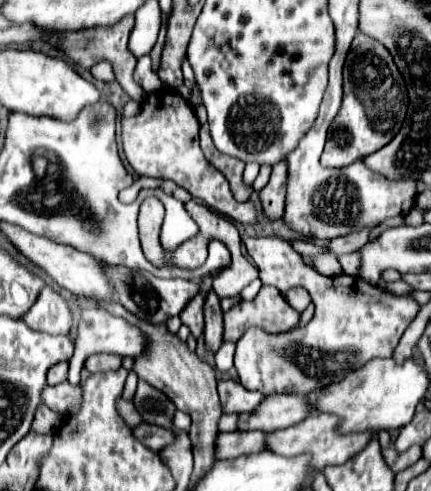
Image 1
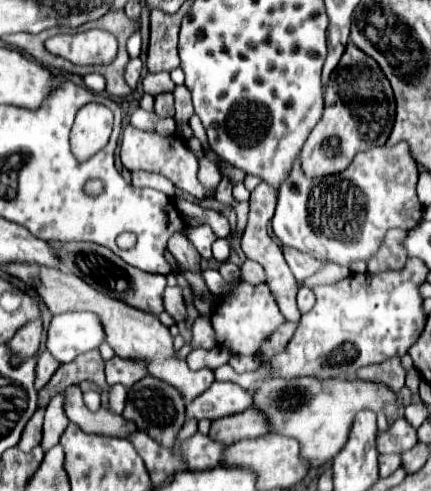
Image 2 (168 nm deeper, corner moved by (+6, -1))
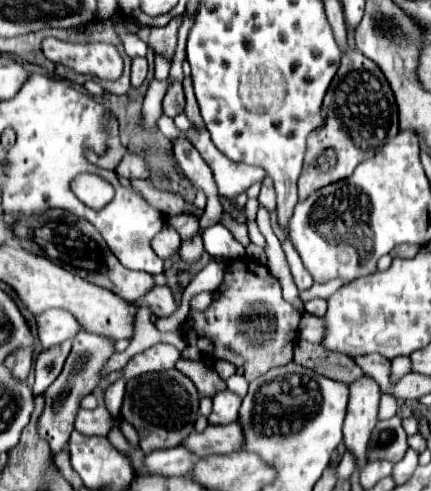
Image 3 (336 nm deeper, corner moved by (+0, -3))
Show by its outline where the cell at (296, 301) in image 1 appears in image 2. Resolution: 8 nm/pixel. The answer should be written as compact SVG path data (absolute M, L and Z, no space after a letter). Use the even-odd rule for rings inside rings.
M305 286L299 288L299 292L297 292L297 306L299 306L301 314L309 312L313 308L313 304L315 304L315 294L309 288L305 288Z

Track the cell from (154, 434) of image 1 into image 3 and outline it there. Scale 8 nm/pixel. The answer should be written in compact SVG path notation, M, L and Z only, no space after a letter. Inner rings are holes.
M97 406L95 410L79 408L75 418L75 430L87 436L107 436L115 428L115 420L105 406Z

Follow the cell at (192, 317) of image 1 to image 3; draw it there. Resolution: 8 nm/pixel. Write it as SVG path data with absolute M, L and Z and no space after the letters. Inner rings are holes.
M157 286L157 288L153 288L141 302L143 302L143 306L149 306L157 318L171 316L171 314L177 310L173 292L171 292L171 288L167 288L167 286Z

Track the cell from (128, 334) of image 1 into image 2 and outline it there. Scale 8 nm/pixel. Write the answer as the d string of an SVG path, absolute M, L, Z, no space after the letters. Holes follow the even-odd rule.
M65 312L51 318L47 328L47 350L59 362L71 362L75 356L99 348L105 340L101 322L89 312Z

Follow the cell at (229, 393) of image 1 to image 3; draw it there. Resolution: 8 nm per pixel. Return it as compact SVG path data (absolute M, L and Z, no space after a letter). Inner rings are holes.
M231 390L217 392L213 398L213 410L209 414L209 424L229 424L239 418L241 396L235 396Z

